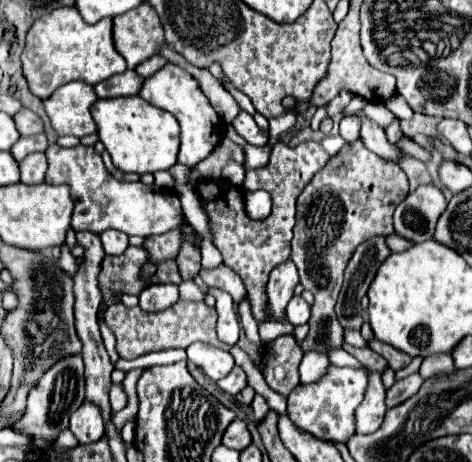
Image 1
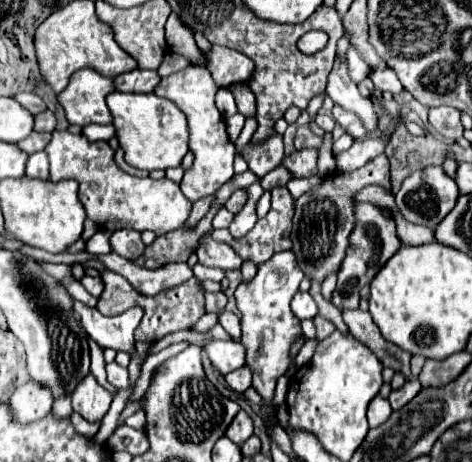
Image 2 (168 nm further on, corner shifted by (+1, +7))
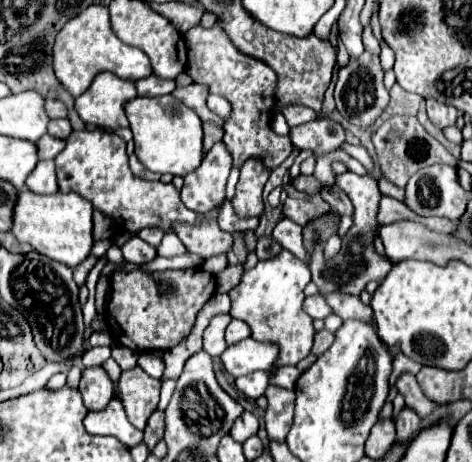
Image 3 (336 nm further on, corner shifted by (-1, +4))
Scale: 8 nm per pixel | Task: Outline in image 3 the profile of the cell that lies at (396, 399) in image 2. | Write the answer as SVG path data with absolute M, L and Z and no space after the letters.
M404 406L402 412L396 416L398 440L408 440L410 436L414 436L418 430L418 422L420 422L420 416L410 406Z

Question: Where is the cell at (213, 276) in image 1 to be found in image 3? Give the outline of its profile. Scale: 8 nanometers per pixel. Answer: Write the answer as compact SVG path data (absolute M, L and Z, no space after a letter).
M202 220L194 226L180 224L180 228L176 228L176 234L184 242L188 252L198 254L204 260L208 260L210 256L228 254L234 244L232 234L220 230L216 220Z

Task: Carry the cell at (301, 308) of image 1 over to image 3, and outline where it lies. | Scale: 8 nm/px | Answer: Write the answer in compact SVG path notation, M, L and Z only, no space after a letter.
M316 294L316 296L308 296L304 302L302 302L302 310L310 316L310 318L326 318L328 314L332 314L332 310L328 308L328 304L326 304L326 300L320 296L320 294Z

